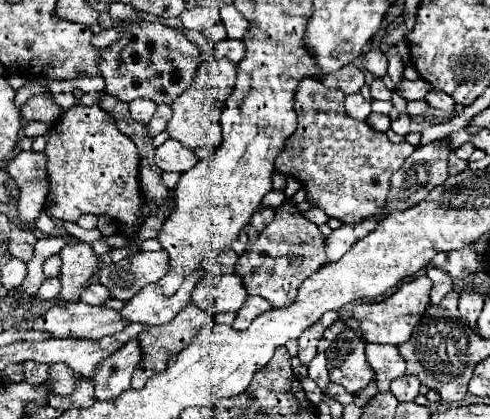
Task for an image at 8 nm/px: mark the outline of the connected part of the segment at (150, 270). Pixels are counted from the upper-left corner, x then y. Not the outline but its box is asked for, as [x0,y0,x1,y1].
[97,251,169,301]

